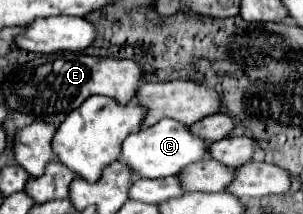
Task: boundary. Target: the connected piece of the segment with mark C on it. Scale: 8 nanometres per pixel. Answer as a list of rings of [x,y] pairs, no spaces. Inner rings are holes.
[[[164,118],[156,122],[150,128],[142,128],[140,132],[134,132],[124,140],[120,146],[120,162],[124,162],[136,178],[164,178],[164,176],[176,176],[184,166],[198,162],[206,156],[204,140],[194,136],[188,126]]]

